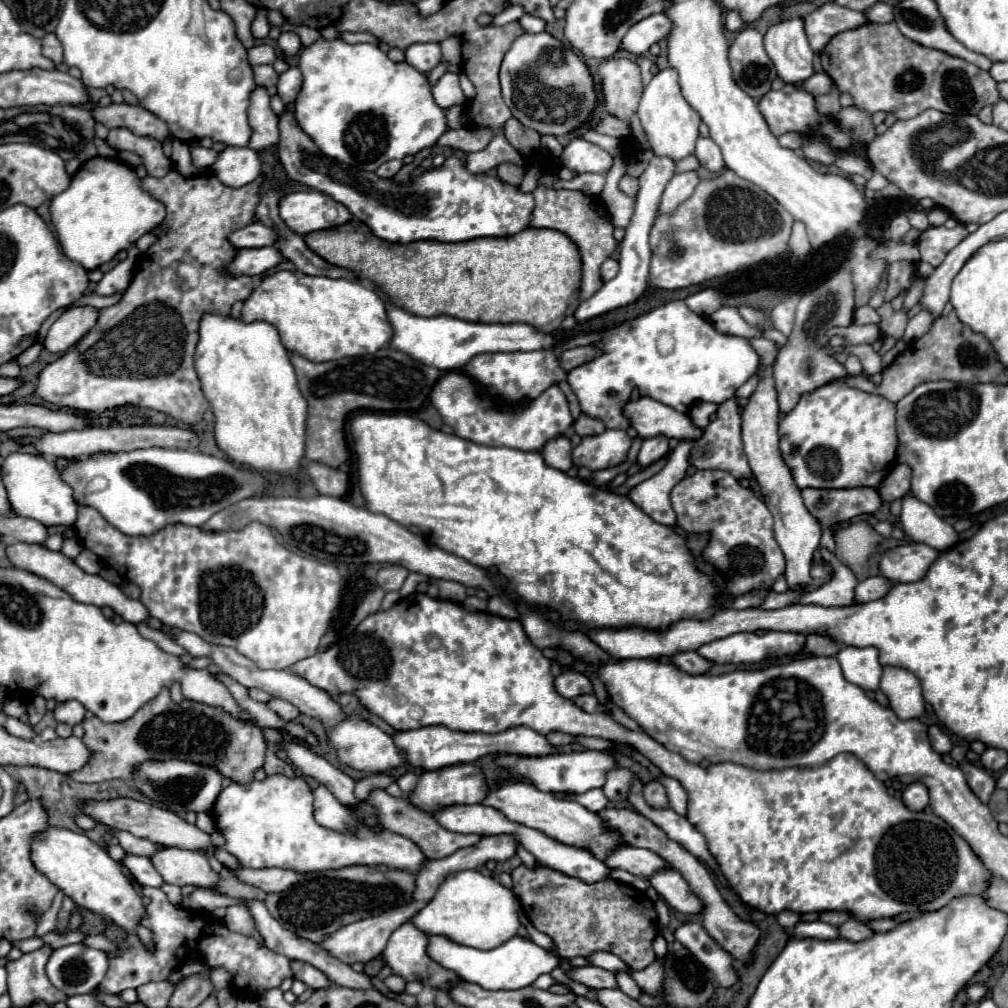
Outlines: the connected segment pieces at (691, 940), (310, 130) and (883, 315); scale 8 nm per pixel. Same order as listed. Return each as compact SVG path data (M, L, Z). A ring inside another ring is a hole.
M684 923L674 931L676 941L680 941L704 967L712 971L716 983L722 987L732 987L738 977L732 969L732 957L706 933L700 923Z
M320 37L302 49L298 69L304 75L304 85L294 101L294 119L320 151L332 159L340 159L364 171L376 171L388 159L404 159L404 155L416 155L420 149L432 147L438 137L448 131L446 111L434 103L426 75L406 61L390 61L388 55L372 43L350 45L342 39L328 41Z
M890 301L882 303L878 309L878 315L880 315L880 329L884 331L884 335L888 337L896 337L900 339L904 335L904 329L906 329L906 323L908 323L908 311L906 309L898 309L894 311Z

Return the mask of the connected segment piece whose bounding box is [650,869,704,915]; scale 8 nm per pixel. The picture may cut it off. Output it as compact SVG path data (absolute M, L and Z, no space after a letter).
M674 869L658 871L654 877L650 877L650 885L660 893L660 897L670 907L674 907L680 913L698 915L704 909L702 901L690 889L688 881L678 871L674 871Z

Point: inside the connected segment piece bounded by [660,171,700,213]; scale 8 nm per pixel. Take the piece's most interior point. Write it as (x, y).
(681, 186)

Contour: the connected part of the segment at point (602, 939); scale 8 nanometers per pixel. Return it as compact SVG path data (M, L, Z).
M520 865L512 871L514 893L530 923L546 933L564 959L586 957L594 951L610 951L626 965L640 971L654 961L652 941L658 935L656 909L644 891L632 885L604 879L584 883L582 879L568 877L548 867L528 869Z

